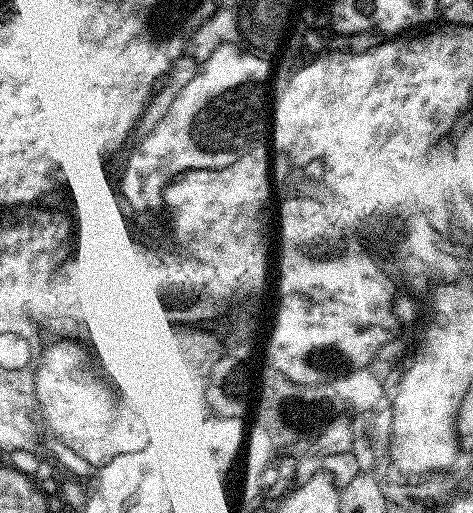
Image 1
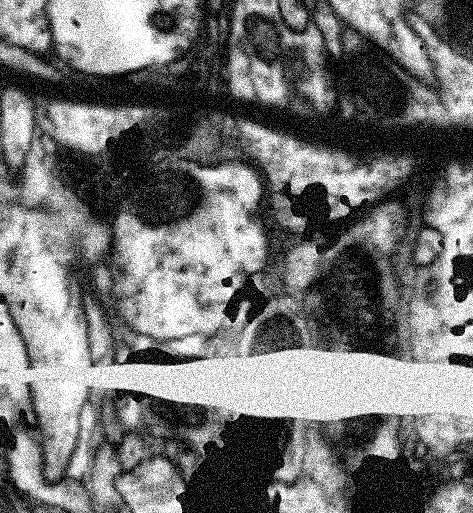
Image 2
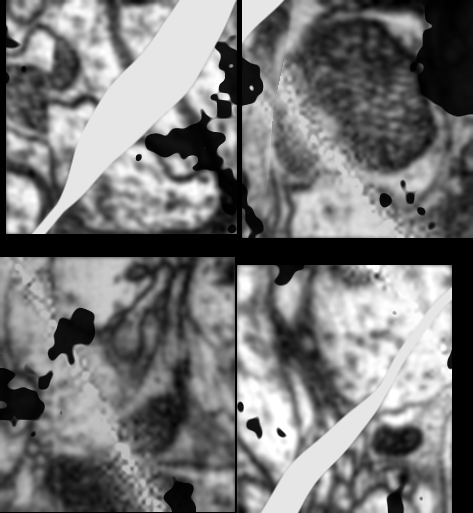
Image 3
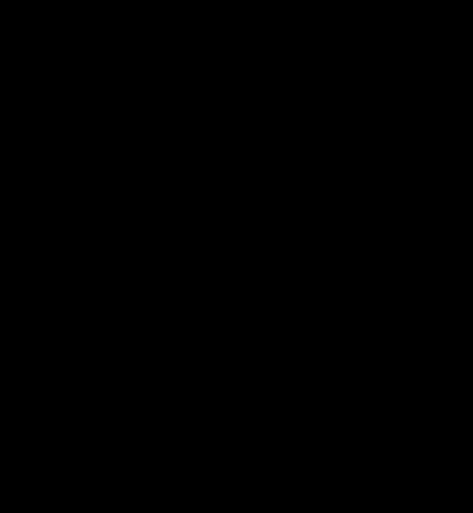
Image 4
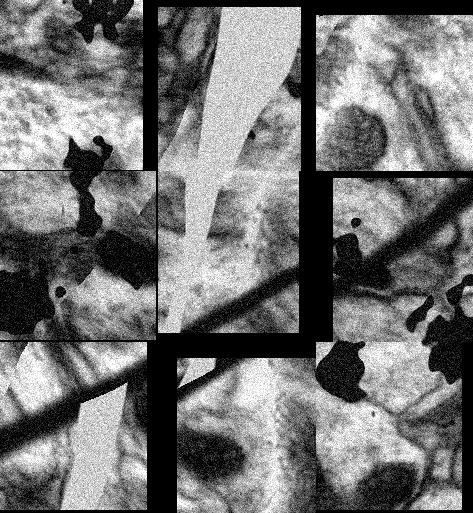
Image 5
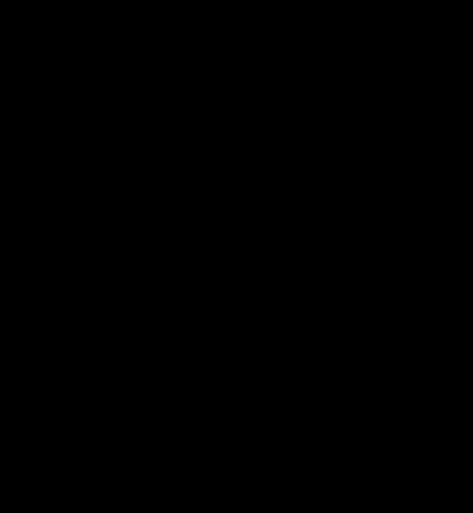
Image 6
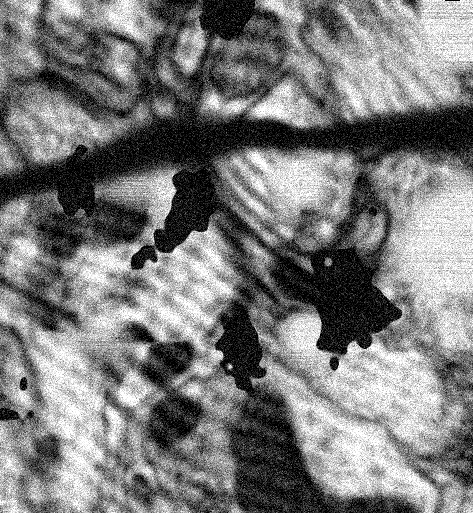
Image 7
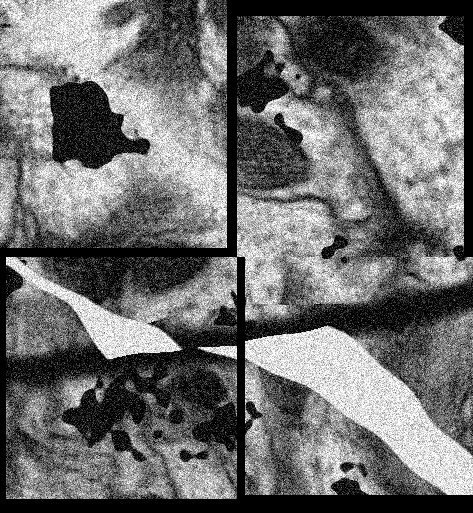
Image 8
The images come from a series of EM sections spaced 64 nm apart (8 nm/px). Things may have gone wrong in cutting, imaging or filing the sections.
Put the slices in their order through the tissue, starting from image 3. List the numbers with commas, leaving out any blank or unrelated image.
3, 2, 8, 1, 5, 7

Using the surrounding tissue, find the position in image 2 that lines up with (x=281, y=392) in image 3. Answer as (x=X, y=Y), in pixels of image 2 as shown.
(x=78, y=319)

